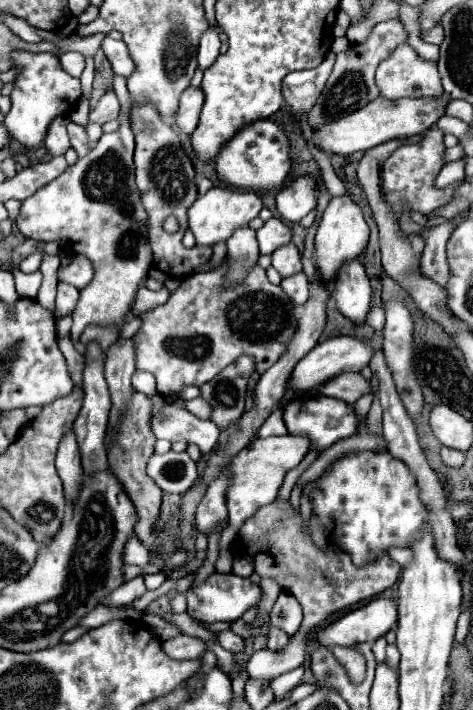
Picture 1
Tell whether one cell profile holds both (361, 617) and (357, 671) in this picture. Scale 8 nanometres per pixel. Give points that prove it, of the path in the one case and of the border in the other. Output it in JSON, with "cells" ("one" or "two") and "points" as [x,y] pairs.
{"cells":"two","points":[[330,648],[334,647],[335,645],[353,647]]}

